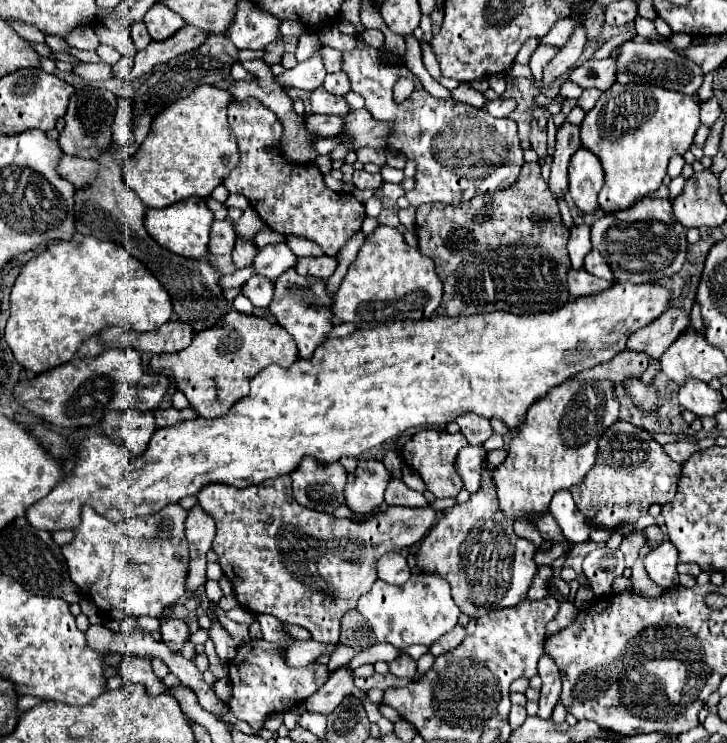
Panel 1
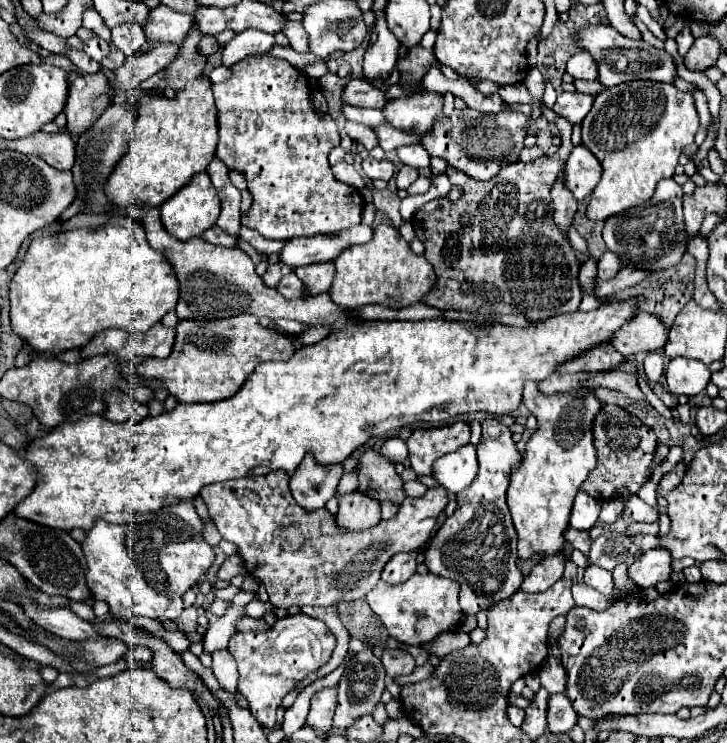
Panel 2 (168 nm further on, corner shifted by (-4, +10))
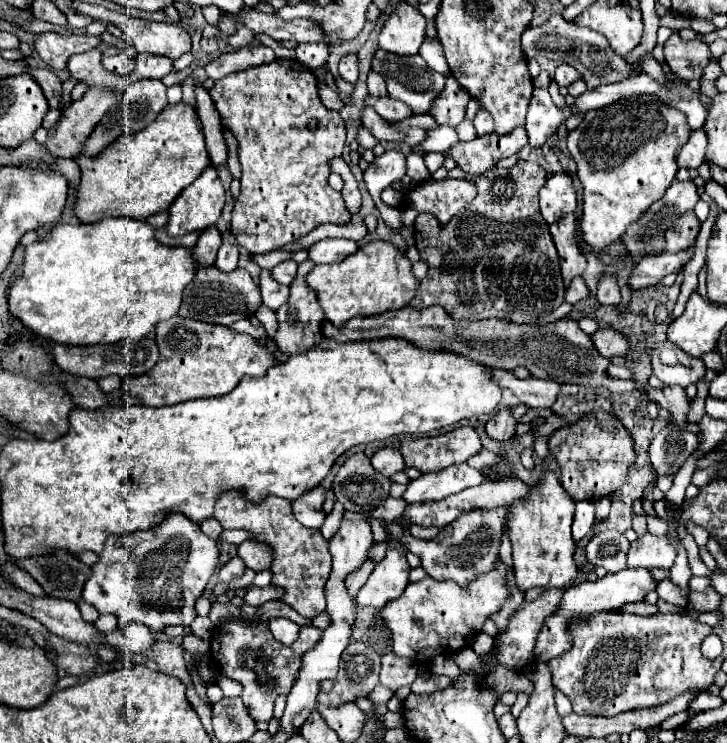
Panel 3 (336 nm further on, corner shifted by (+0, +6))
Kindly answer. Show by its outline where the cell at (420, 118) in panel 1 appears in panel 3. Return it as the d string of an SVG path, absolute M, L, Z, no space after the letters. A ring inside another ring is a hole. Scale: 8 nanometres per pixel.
M514 128L510 134L488 134L472 142L456 142L450 150L444 152L446 158L456 160L458 168L466 174L476 176L492 170L502 158L508 158L528 142L524 128Z

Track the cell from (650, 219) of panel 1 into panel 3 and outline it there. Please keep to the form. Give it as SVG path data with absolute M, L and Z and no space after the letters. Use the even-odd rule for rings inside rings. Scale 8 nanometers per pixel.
M674 180L672 184L670 184L670 188L664 192L664 196L660 198L660 200L656 200L654 204L652 204L652 208L648 208L636 222L632 222L628 228L626 228L626 232L620 236L620 240L622 240L622 244L624 244L624 248L628 250L628 254L632 256L632 258L644 258L644 256L652 256L652 254L660 254L662 250L664 250L664 244L666 244L666 240L664 240L664 234L666 234L666 230L672 226L672 220L678 220L686 210L692 210L694 208L694 204L698 202L698 192L696 192L696 184L692 182L692 180L688 180L688 182L678 182L678 180Z

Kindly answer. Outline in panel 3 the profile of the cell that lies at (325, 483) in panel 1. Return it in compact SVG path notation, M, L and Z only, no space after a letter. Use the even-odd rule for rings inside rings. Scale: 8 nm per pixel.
M314 486L304 492L304 496L296 498L292 502L292 512L300 524L306 528L320 528L326 514L322 512L322 504L326 500L326 488L324 486Z

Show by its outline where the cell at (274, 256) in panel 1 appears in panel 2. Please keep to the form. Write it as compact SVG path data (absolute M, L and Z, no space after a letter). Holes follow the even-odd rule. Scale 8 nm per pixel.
M356 224L356 228L344 228L336 236L310 236L310 238L292 238L286 248L280 252L280 258L288 266L306 266L318 262L332 262L340 252L350 246L366 244L372 238L372 228Z

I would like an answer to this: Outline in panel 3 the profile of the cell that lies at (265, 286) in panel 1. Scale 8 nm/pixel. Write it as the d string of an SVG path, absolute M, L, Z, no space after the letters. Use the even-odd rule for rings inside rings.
M294 260L280 262L276 268L272 268L272 278L278 280L280 284L290 284L292 278L296 276L296 268L298 268L298 264Z

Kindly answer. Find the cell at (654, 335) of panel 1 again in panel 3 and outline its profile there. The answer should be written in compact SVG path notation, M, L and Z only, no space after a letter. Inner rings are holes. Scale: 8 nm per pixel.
M598 328L592 334L592 340L596 344L596 350L604 358L614 358L614 356L626 358L628 352L630 352L628 336L620 330L614 330L614 328Z

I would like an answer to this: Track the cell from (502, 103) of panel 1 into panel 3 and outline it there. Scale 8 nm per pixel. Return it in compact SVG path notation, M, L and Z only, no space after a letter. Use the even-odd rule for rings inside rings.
M480 108L480 110L476 112L474 128L476 128L478 136L482 136L482 134L486 134L486 132L494 132L494 122L492 122L492 116L490 116L490 112L488 112L488 110Z

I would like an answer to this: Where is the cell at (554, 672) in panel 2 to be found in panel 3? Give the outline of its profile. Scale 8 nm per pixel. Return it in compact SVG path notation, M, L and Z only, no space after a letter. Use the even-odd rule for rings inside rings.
M554 688L554 696L556 696L556 708L558 708L558 712L560 712L562 716L568 716L568 714L572 712L572 704L570 704L570 700L568 700L558 688Z

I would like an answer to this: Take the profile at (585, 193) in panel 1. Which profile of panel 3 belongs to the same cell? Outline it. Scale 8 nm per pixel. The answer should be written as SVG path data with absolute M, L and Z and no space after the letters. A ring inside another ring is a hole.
M568 172L552 174L540 190L540 212L548 224L576 210L576 188Z

